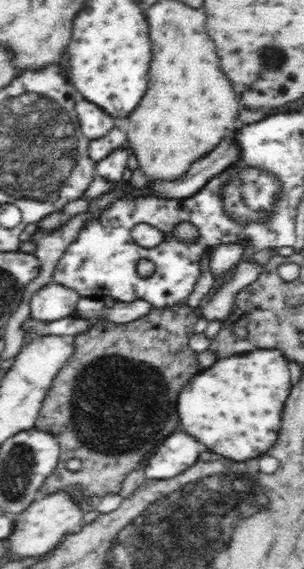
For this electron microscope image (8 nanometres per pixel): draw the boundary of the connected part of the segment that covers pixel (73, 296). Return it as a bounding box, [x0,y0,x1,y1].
[29,281,80,322]

